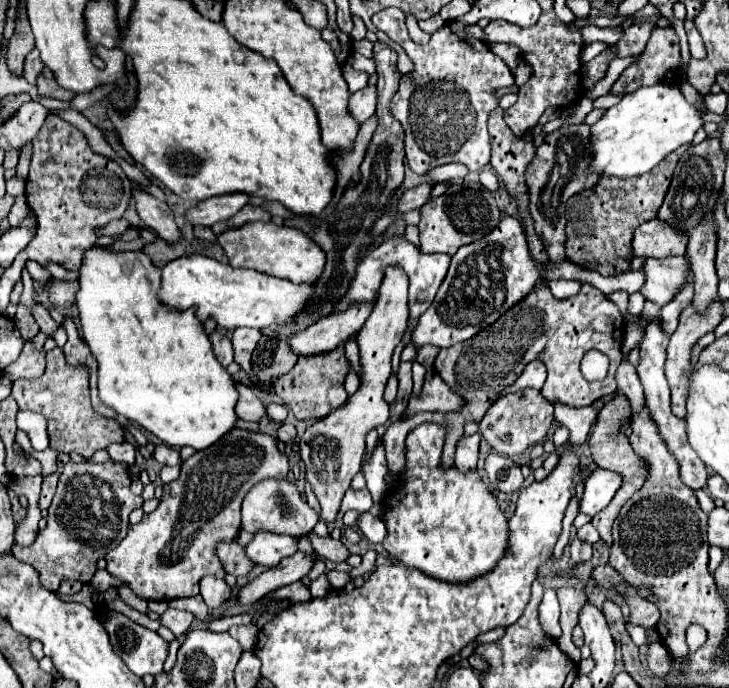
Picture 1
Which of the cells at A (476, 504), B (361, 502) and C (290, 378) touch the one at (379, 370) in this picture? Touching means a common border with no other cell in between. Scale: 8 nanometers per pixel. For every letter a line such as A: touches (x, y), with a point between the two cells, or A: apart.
A: apart
B: touches (341, 499)
C: touches (329, 413)

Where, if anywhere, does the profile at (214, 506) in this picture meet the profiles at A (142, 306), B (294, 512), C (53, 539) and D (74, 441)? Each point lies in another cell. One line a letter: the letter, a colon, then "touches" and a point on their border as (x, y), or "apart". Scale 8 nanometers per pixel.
A: touches (216, 440)
B: touches (250, 489)
C: touches (118, 542)
D: apart

